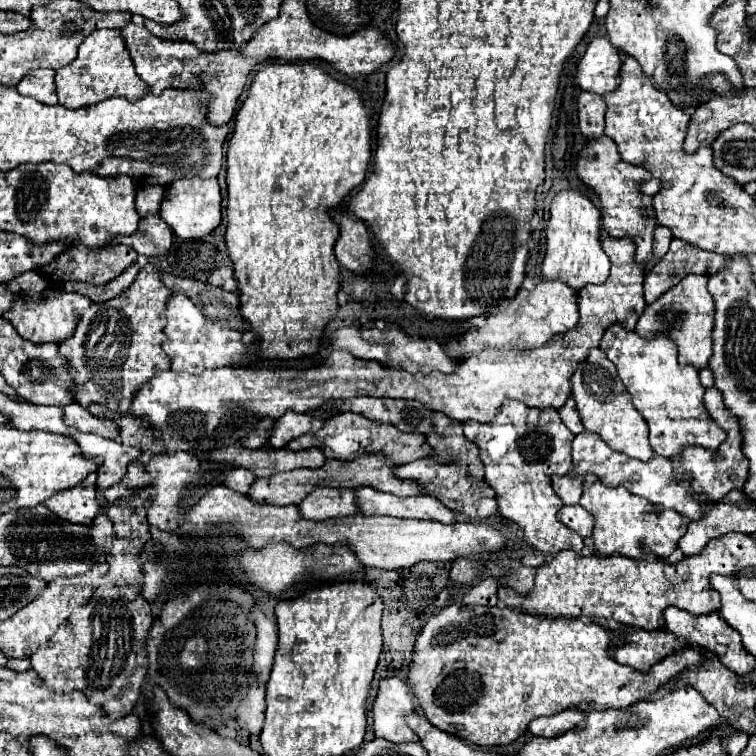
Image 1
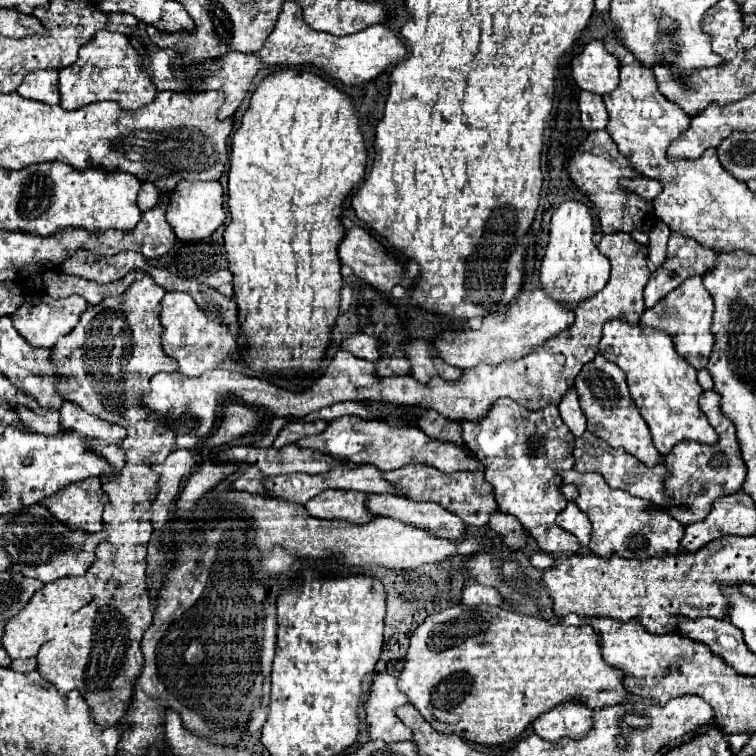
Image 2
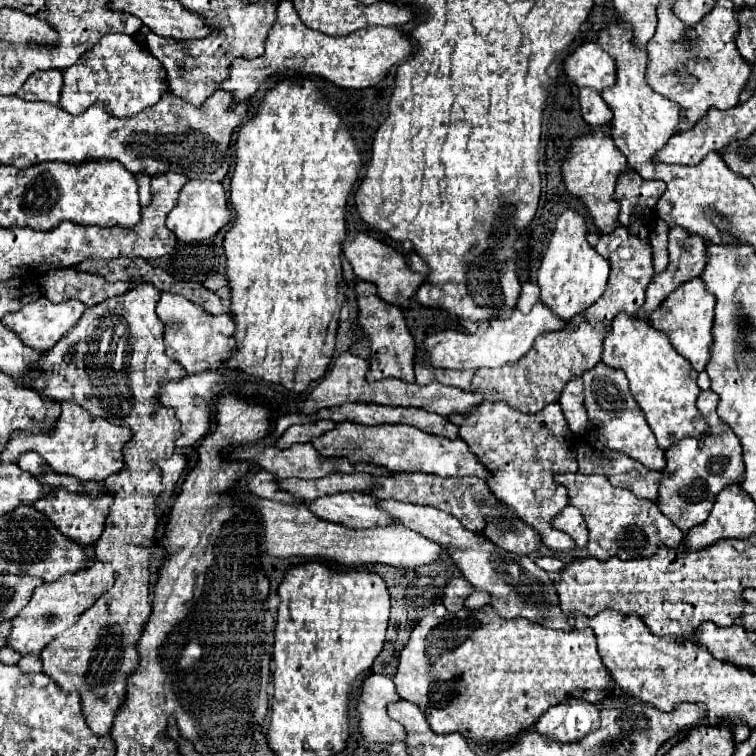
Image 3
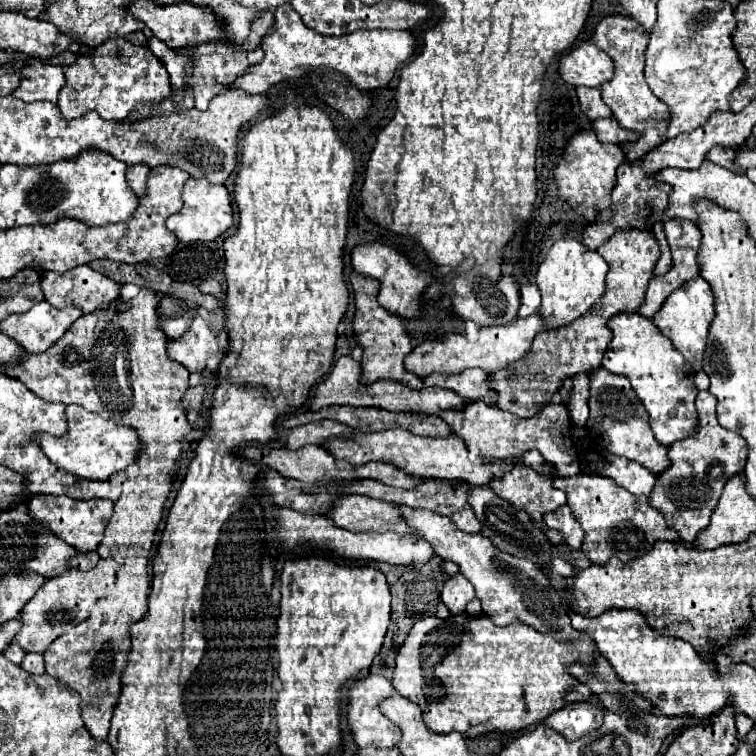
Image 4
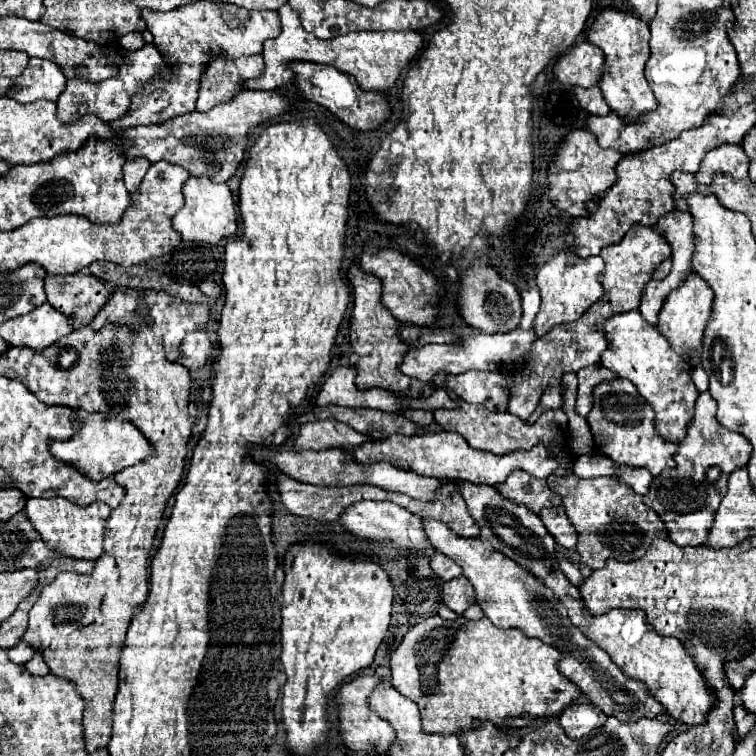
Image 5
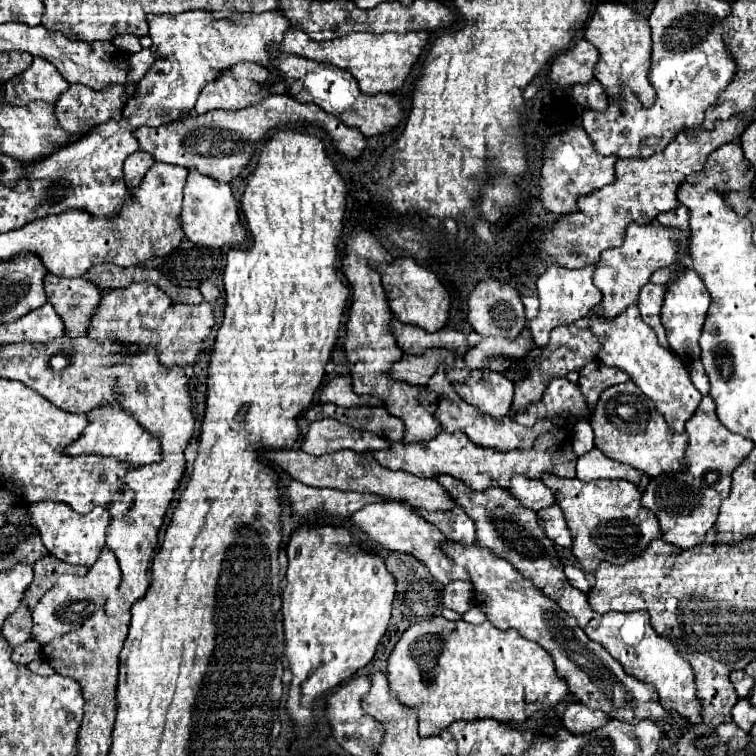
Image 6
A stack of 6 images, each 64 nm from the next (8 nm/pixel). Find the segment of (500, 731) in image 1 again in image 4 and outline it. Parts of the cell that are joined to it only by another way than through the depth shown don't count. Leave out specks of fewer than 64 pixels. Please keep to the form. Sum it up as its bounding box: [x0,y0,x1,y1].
[392,614,596,738]

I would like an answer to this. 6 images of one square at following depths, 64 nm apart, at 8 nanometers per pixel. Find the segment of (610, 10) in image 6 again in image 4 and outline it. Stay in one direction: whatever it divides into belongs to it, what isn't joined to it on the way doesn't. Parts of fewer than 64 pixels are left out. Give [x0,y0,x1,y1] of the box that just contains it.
[592,16,670,162]

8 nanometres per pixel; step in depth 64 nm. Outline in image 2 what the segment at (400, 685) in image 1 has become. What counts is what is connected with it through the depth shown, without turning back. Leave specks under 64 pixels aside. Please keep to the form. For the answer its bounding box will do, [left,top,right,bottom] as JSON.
[366,674,412,742]

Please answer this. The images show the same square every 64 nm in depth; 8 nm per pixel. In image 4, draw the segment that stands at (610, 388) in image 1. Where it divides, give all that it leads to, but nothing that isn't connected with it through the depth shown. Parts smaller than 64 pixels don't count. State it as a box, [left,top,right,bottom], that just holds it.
[586,366,670,474]

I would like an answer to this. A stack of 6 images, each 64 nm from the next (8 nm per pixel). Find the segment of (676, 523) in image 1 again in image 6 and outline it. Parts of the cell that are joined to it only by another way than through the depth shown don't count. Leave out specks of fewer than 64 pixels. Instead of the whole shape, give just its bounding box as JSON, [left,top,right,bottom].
[544,474,662,572]

